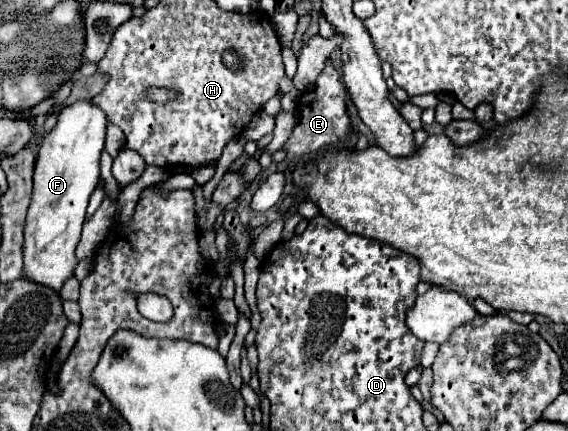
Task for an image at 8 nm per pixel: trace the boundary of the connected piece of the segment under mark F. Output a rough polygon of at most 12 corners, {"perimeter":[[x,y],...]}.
{"perimeter":[[61,109],[39,149],[27,279],[61,289],[99,181],[107,117]]}

